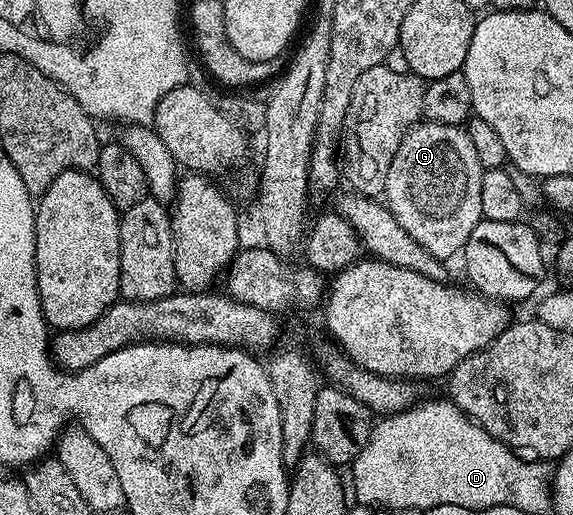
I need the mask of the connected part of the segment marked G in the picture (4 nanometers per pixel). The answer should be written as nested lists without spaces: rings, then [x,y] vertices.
[[[425,120],[415,125],[402,139],[382,197],[388,210],[430,255],[449,259],[461,252],[470,239],[470,231],[484,220],[482,215],[482,163],[470,143],[467,128]]]

